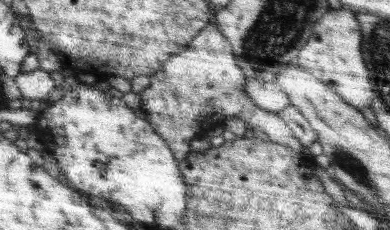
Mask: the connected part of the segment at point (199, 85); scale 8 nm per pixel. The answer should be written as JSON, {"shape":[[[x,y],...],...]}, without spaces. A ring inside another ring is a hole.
{"shape":[[[210,21],[194,36],[184,51],[172,55],[163,63],[160,71],[156,71],[156,75],[151,77],[147,90],[138,95],[148,125],[160,134],[178,162],[191,153],[190,142],[222,129],[226,117],[238,117],[248,127],[262,130],[272,142],[286,145],[300,157],[314,161],[315,156],[310,153],[310,149],[294,138],[290,128],[276,113],[258,108],[248,97],[245,85],[244,72],[236,63],[230,43],[215,23]]]}

